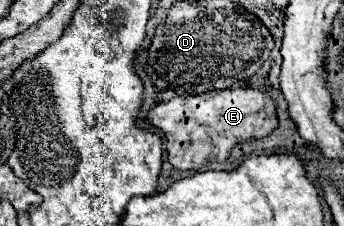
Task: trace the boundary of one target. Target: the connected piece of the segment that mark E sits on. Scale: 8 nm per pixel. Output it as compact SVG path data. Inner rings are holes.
M250 86L212 90L198 96L174 96L156 104L146 120L162 130L168 162L176 170L198 170L212 162L226 162L236 144L270 136L278 128L276 102L270 94Z

